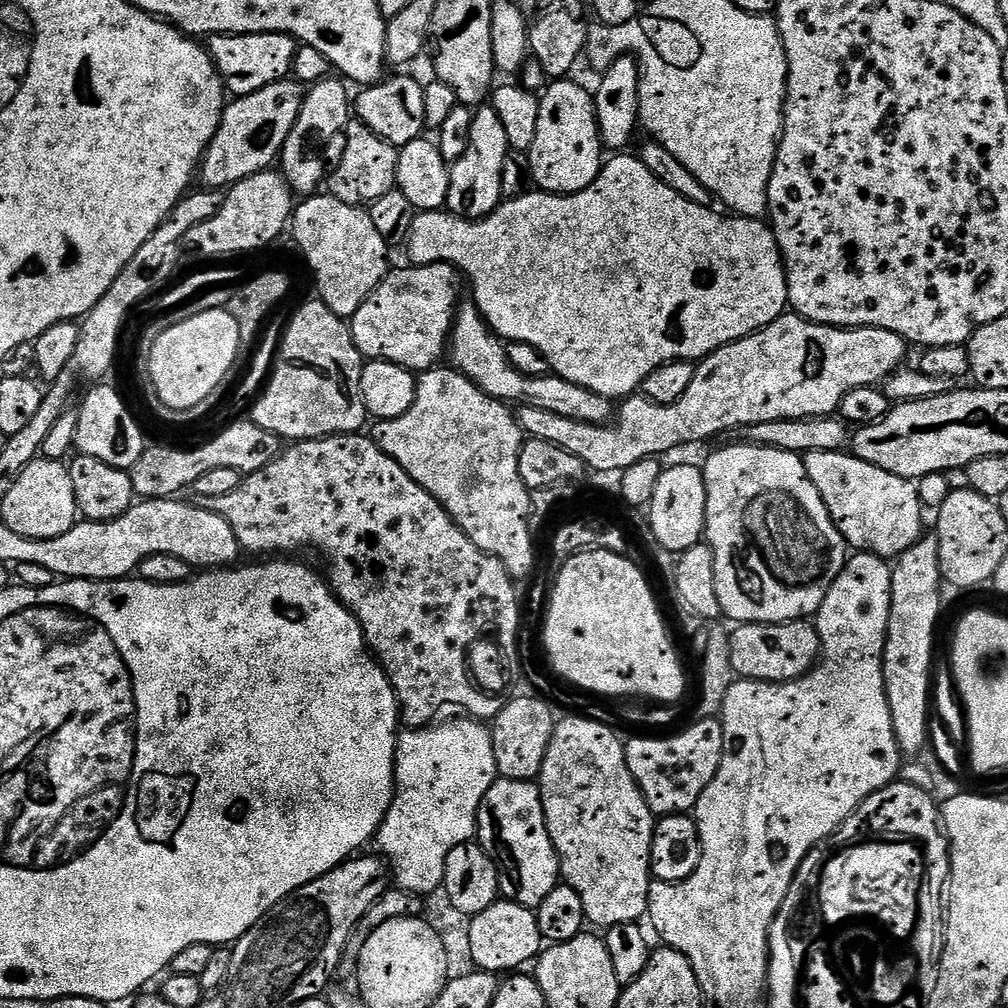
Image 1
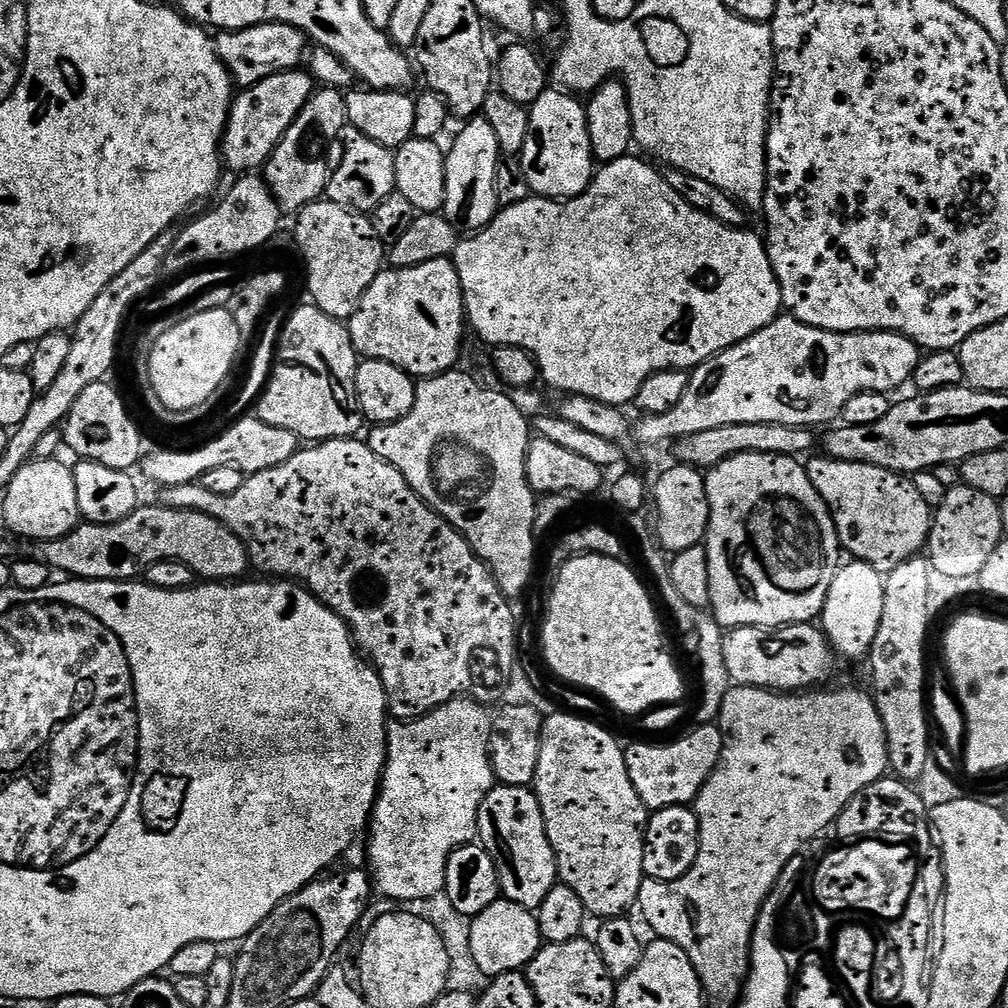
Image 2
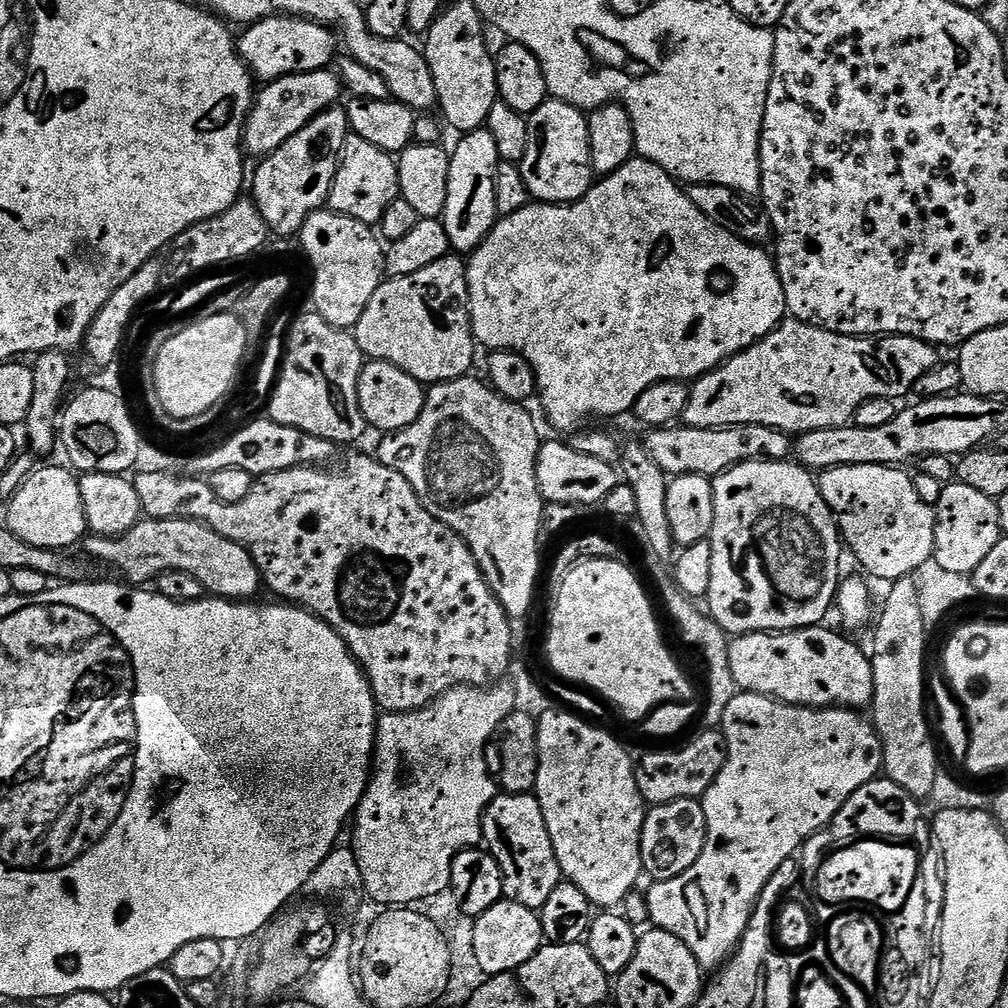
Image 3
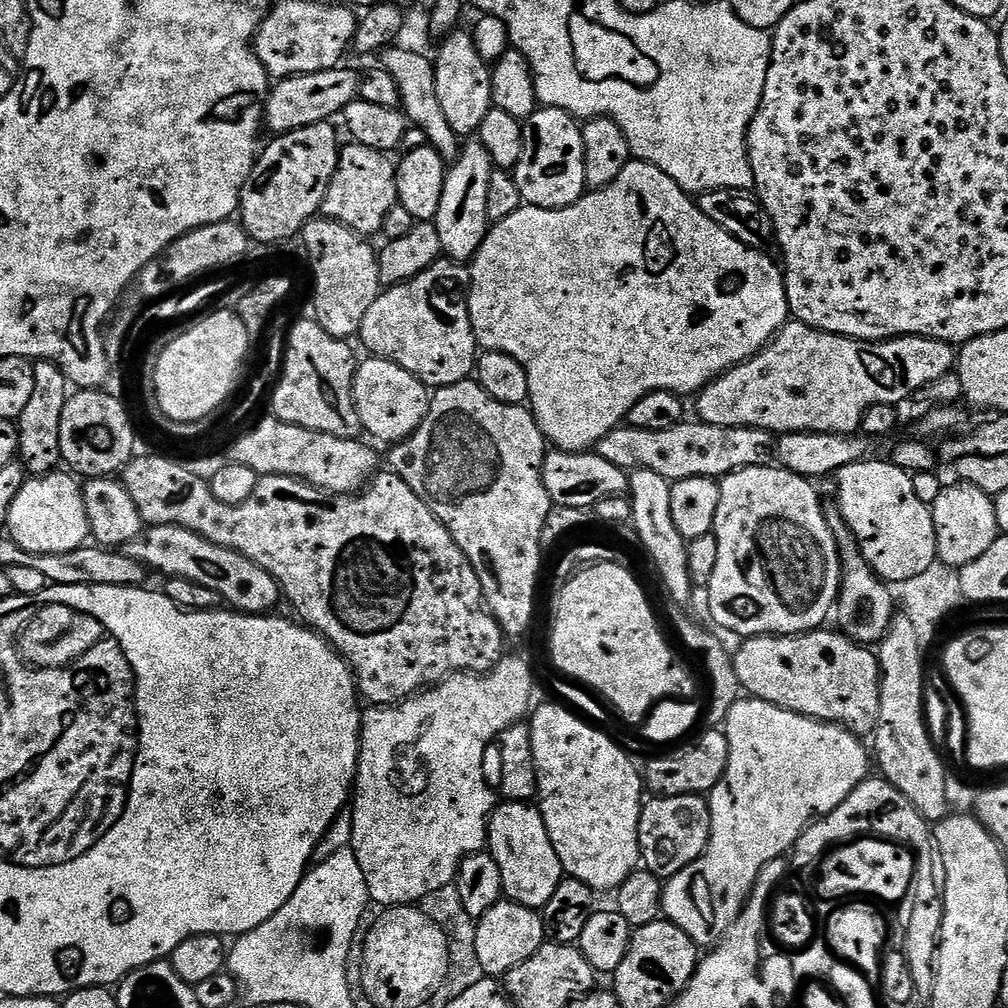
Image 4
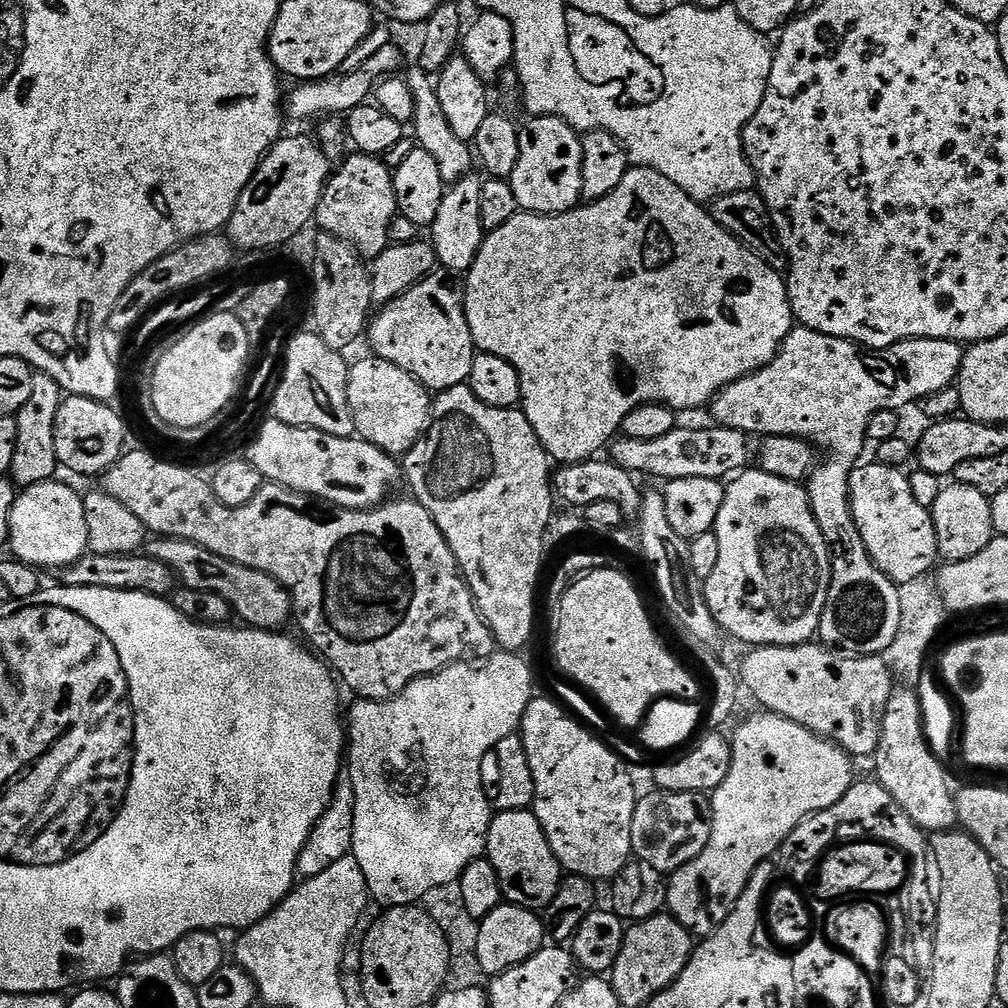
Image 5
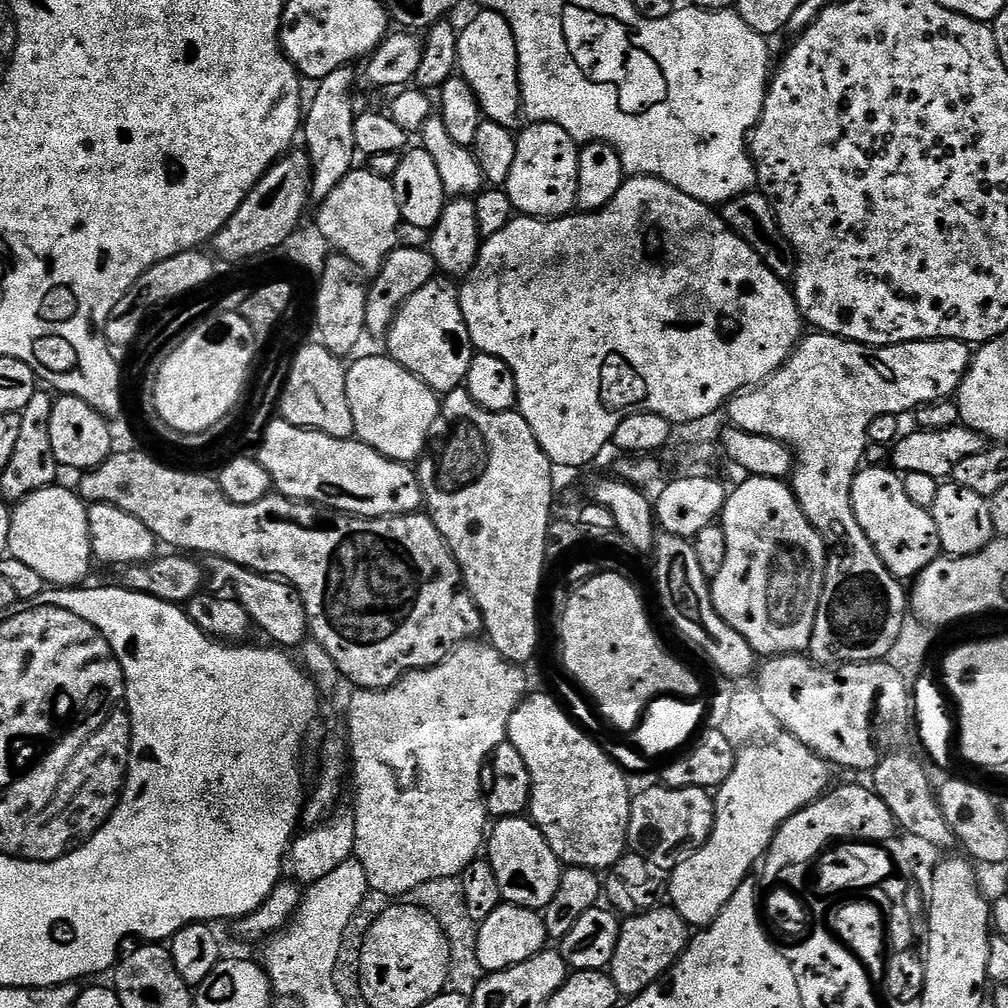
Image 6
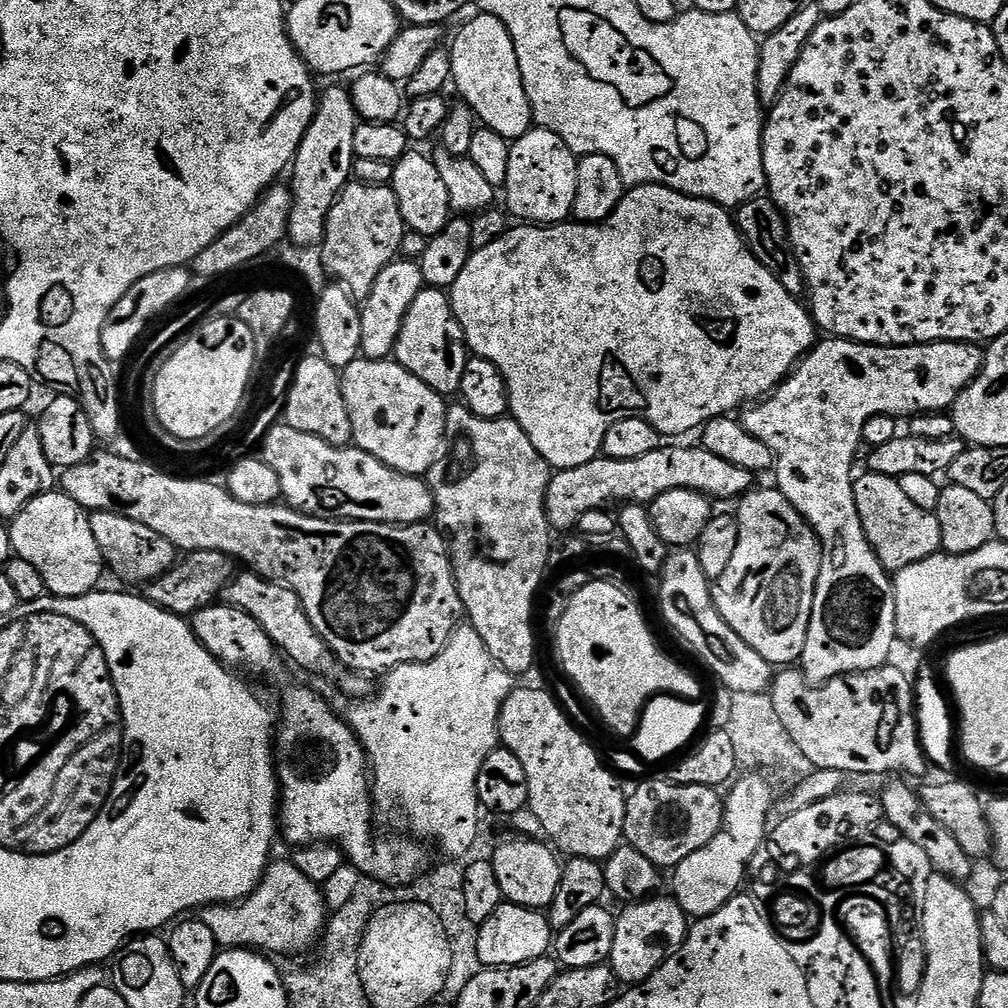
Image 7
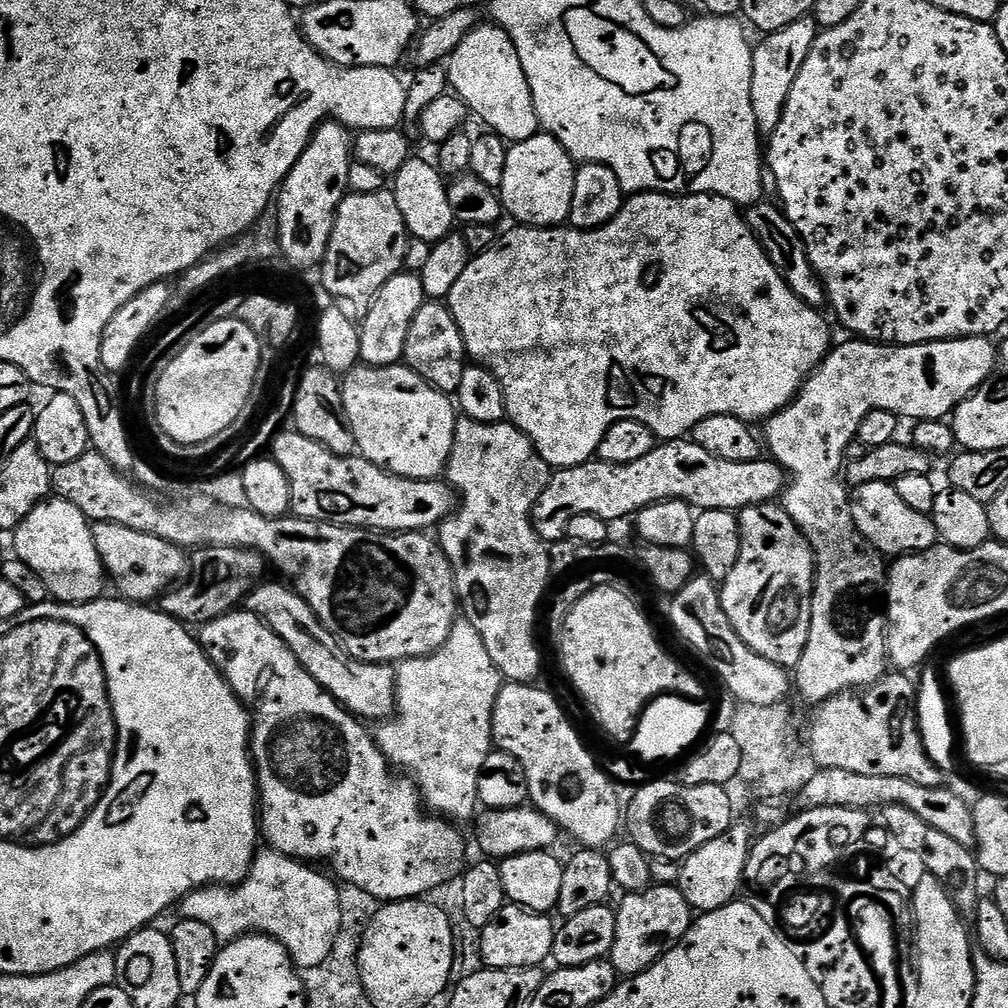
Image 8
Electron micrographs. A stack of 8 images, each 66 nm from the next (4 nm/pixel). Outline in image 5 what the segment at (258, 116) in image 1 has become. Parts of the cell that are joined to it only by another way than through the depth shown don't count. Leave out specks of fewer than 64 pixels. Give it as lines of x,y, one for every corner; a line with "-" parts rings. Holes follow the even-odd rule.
396,42
382,47
382,50
372,58
367,59
364,66
354,73
336,74
323,80
310,80
295,85
296,89
286,96
286,112
296,120
312,120
317,118
336,118
341,114
353,112
359,104
369,103
377,84
383,80
395,77
396,72
404,64
404,52

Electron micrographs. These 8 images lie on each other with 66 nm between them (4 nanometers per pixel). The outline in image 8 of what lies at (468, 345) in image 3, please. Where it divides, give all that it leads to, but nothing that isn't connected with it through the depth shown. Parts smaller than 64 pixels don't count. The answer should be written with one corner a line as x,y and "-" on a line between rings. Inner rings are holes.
426,302
414,314
413,321
410,322
409,333
406,334
403,363
412,371
417,372
427,384
435,386
439,392
445,394
455,394
459,384
462,382
462,370
466,366
466,353
464,350
464,339
458,330
458,322
452,316
451,307
444,302

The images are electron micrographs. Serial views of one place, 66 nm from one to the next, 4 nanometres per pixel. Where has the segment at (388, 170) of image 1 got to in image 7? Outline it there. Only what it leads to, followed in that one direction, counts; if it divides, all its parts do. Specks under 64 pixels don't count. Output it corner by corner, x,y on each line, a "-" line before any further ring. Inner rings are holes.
349,182
334,202
325,222
322,251
327,275
347,288
353,297
368,297
378,274
397,259
405,231
402,210
398,210
398,198
393,194
391,187

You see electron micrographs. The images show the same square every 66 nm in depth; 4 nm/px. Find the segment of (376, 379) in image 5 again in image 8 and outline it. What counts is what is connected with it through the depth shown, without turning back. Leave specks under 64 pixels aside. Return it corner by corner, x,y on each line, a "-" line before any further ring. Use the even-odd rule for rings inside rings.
399,363
388,367
357,366
343,377
342,395
344,419
356,439
356,452
365,460
411,480
434,480
447,469
458,408
417,372

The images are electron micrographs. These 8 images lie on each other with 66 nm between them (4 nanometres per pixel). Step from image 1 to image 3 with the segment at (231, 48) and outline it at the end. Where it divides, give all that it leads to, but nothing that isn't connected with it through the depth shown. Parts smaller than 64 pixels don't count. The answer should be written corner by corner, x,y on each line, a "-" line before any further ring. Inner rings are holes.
268,16
245,27
243,32
244,37
238,40
239,54
249,72
260,82
280,80
283,76
299,72
319,72
327,69
338,56
337,33
323,24
302,20
299,16

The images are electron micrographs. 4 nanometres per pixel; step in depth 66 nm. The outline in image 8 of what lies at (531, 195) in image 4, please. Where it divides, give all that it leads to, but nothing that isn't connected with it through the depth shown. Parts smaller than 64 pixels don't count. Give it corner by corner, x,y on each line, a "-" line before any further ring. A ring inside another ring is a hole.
537,134
515,141
508,149
506,170
498,190
505,213
509,217
512,215
517,225
529,228
563,225
570,214
570,202
574,198
577,167
577,161
553,136

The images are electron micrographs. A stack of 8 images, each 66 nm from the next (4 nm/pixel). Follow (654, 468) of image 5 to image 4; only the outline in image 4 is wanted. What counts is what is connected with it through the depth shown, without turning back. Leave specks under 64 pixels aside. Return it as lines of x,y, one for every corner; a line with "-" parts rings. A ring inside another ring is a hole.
682,422
670,430
638,430
618,426
599,442
598,455
625,470
645,468
673,482
686,478
723,478
743,468
766,468
773,463
777,437
761,428
719,428

